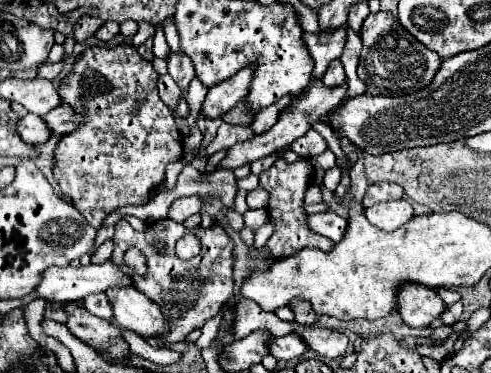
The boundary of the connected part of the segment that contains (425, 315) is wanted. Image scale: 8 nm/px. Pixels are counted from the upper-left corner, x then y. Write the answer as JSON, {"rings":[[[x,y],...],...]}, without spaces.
{"rings":[[[403,282],[399,286],[395,310],[401,314],[407,326],[425,328],[445,310],[441,298],[427,286],[415,282]]]}

